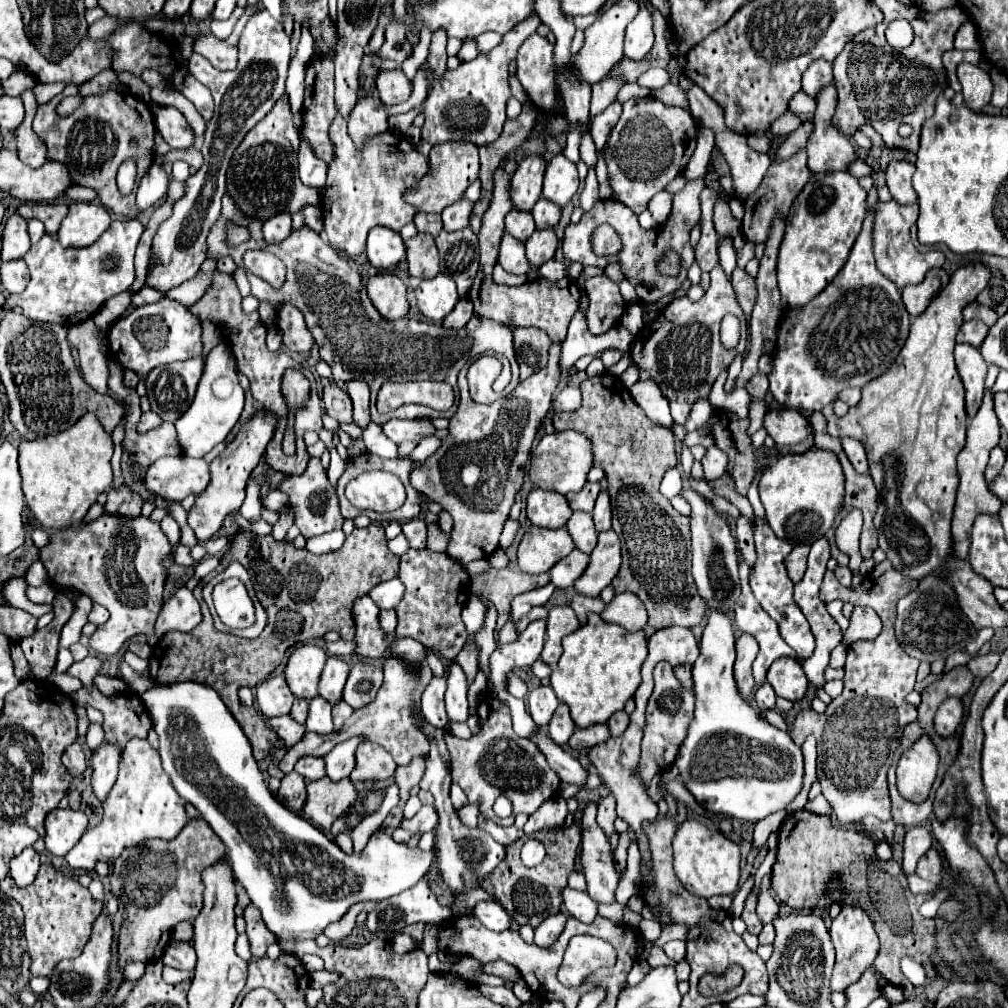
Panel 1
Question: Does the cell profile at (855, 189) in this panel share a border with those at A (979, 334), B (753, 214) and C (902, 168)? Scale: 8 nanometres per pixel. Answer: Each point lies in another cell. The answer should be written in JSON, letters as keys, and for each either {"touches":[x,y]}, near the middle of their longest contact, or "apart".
{"A":"apart","B":{"touches":[797,196]},"C":"apart"}

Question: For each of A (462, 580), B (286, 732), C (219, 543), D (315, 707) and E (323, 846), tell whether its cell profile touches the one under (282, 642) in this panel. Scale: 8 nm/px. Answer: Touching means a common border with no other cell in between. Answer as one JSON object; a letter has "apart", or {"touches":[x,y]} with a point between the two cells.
{"A":{"touches":[399,566]},"B":{"touches":[273,730]},"C":{"touches":[227,547]},"D":"apart","E":{"touches":[224,704]}}

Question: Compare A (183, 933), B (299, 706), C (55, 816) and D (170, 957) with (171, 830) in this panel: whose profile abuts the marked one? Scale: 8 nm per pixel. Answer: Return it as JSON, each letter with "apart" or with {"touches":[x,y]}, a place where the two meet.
{"A":"apart","B":"apart","C":{"touches":[77,842]},"D":"apart"}

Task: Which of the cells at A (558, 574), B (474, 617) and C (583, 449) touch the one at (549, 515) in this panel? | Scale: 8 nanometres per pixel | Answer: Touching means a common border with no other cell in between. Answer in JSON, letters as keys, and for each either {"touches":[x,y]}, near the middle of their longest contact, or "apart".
{"A":"apart","B":"apart","C":{"touches":[551,490]}}

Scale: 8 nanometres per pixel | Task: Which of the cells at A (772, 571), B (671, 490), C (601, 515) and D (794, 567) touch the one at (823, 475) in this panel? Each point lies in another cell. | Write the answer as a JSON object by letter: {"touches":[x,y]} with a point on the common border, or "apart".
{"A":{"touches":[777,536]},"B":"apart","C":"apart","D":{"touches":[802,544]}}

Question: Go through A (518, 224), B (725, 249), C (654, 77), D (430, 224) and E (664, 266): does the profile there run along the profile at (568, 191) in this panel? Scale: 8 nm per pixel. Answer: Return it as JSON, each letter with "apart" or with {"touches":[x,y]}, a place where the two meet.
{"A":"apart","B":"apart","C":"apart","D":"apart","E":"apart"}

